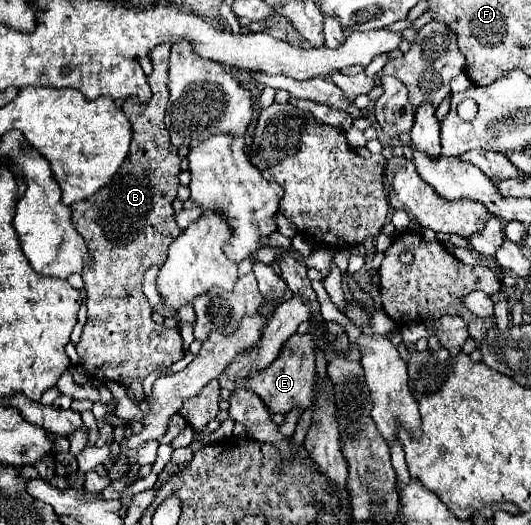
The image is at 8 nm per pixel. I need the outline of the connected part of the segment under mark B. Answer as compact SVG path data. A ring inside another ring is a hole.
M162 43L150 53L154 65L152 75L148 77L152 89L150 103L140 105L136 97L128 97L122 105L122 111L132 125L128 159L106 187L84 201L70 205L72 223L84 237L92 255L90 267L82 275L86 285L88 321L76 351L84 361L82 367L104 383L116 381L126 385L134 379L144 379L152 371L166 369L184 357L180 331L154 323L150 317L152 305L142 293L144 273L150 265L164 263L168 245L182 233L172 209L182 169L178 151L170 143L164 125L164 109L168 103L168 51L170 45Z

